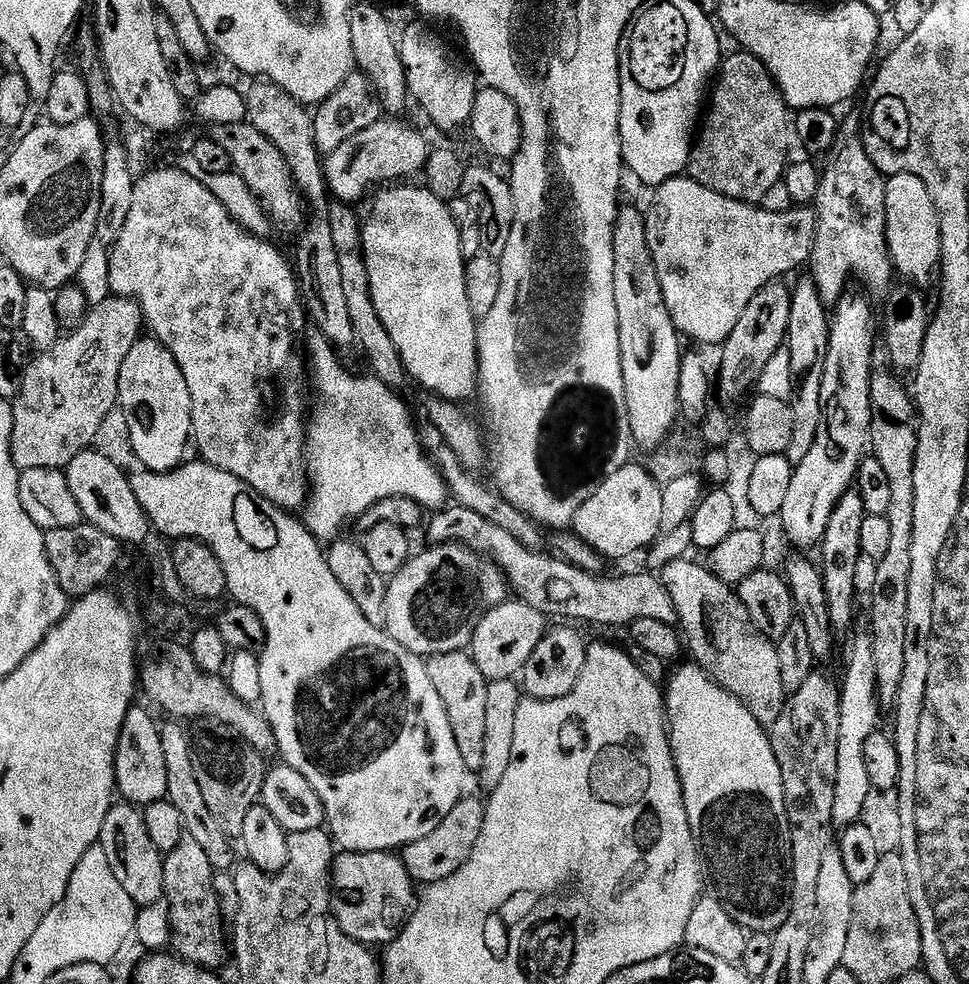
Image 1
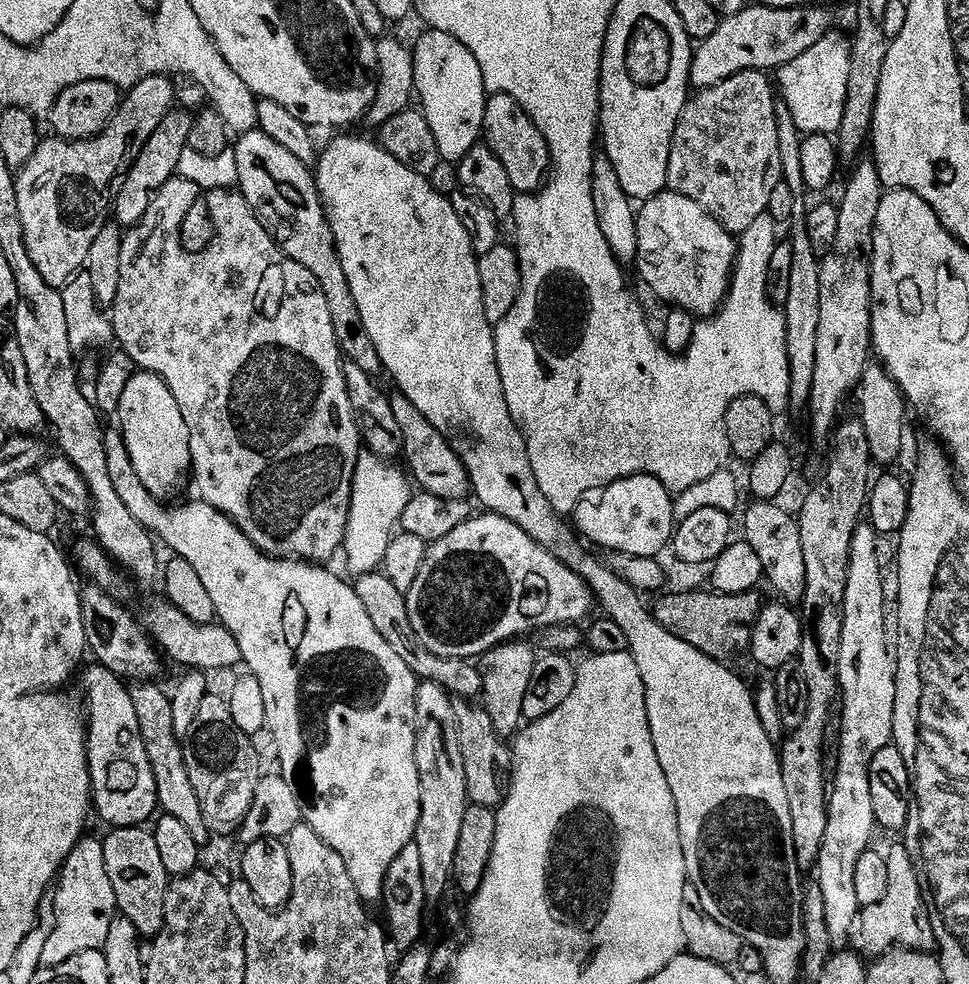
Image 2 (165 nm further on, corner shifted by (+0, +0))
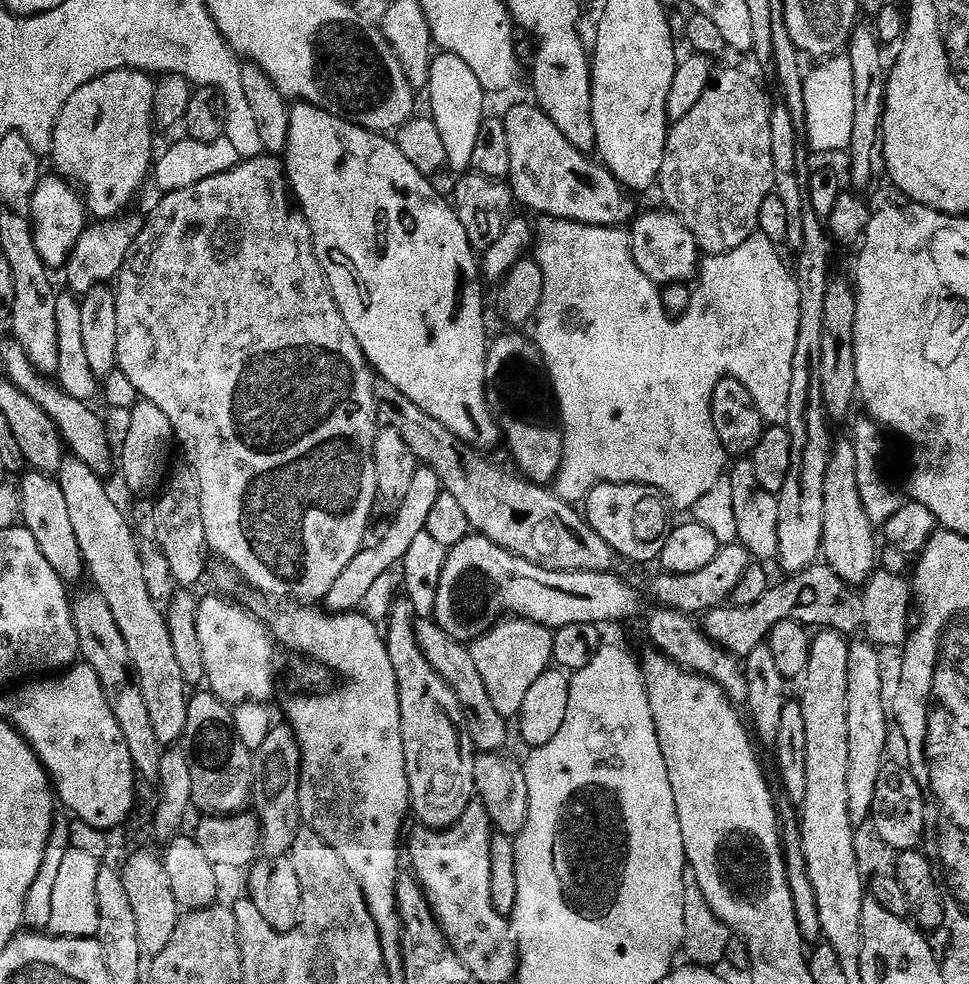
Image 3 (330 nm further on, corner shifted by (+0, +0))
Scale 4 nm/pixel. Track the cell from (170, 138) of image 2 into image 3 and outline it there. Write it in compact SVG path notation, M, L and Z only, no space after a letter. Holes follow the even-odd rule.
M121 214L114 220L89 223L82 238L78 238L68 263L62 269L62 275L68 279L67 291L82 298L90 290L111 285L119 277L122 266L130 254L130 246L134 246L138 234L144 229L145 217L132 215Z

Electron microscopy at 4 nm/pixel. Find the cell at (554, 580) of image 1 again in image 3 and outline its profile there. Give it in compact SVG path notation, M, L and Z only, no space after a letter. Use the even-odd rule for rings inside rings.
M817 562L796 575L784 578L781 584L773 583L768 592L754 602L754 606L721 606L703 613L702 627L719 648L724 648L734 657L745 658L755 647L765 643L774 626L783 620L793 620L816 630L842 632L848 638L863 638L881 649L899 649L910 635L910 625L914 620L914 593L904 576L883 570L873 572L857 590L838 578L827 563Z

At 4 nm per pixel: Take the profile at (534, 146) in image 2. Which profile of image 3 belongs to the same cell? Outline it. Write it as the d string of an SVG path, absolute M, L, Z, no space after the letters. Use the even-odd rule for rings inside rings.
M535 103L516 104L508 113L503 113L502 119L510 145L510 170L507 183L519 207L521 204L532 212L541 212L539 215L544 218L569 220L575 224L589 224L603 228L620 228L633 219L634 211L632 212L631 202L627 200L629 197L626 195L624 185L619 184L611 170L593 159L589 153L574 150L574 146L566 142L562 130L558 130L558 126L554 126L554 122L550 122L548 115Z

